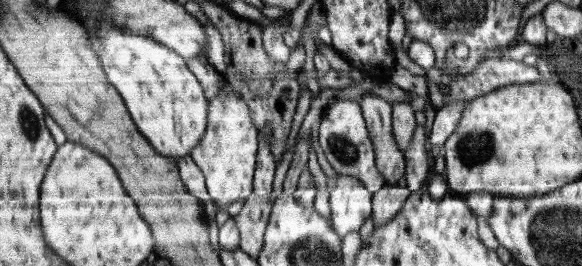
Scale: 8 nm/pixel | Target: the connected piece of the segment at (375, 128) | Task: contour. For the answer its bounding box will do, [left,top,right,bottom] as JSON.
[361,93,406,185]

